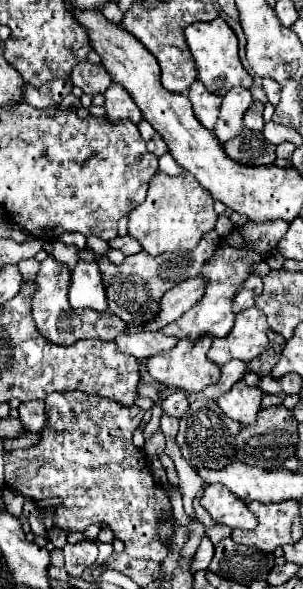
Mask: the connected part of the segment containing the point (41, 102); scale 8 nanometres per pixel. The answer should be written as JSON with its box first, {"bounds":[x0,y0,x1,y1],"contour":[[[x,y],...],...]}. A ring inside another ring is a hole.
{"bounds":[22,79,72,109],"contour":[[[54,79],[50,83],[44,83],[42,87],[30,87],[28,83],[24,83],[22,91],[26,95],[26,103],[30,103],[36,109],[46,109],[70,95],[72,83],[70,79]]]}

